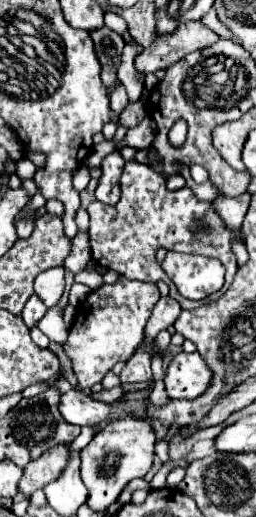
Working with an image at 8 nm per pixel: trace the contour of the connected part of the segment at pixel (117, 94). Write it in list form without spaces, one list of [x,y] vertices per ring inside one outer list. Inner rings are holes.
[[[120,84],[116,90],[112,90],[110,102],[112,102],[114,114],[122,114],[122,110],[128,106],[128,96],[126,96],[126,90],[124,90],[122,84]]]

